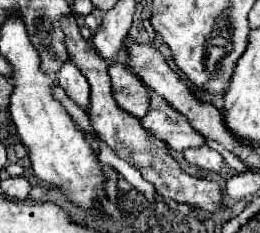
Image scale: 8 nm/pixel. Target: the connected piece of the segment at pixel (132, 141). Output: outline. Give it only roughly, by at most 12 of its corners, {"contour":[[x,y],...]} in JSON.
{"contour":[[62,21],[68,55],[90,83],[100,139],[156,193],[218,213],[216,181],[186,175],[140,119],[114,103],[108,63]]}

